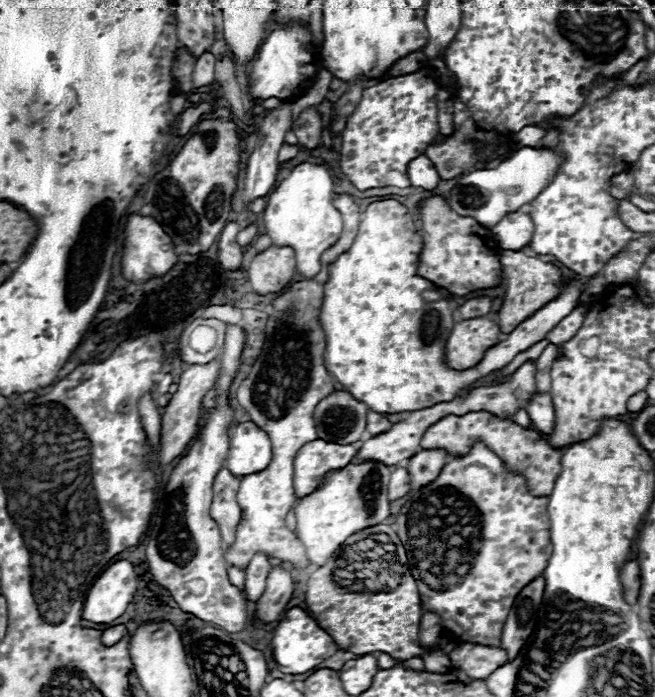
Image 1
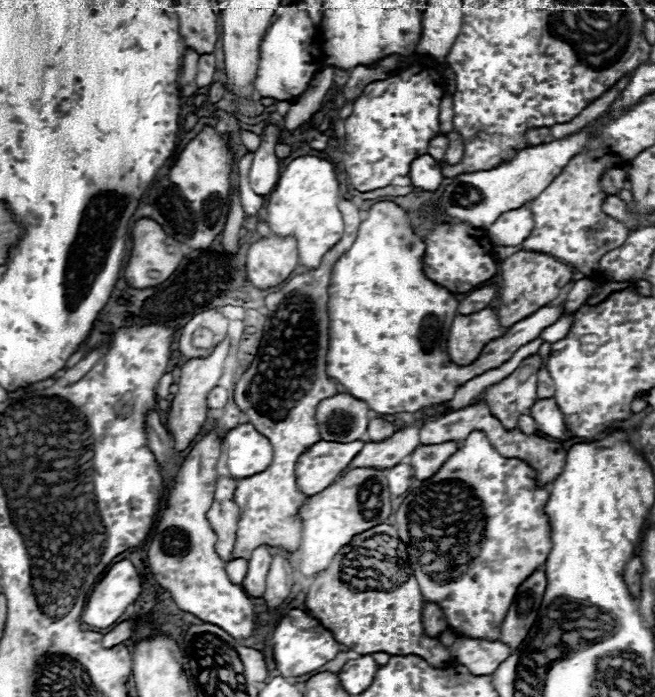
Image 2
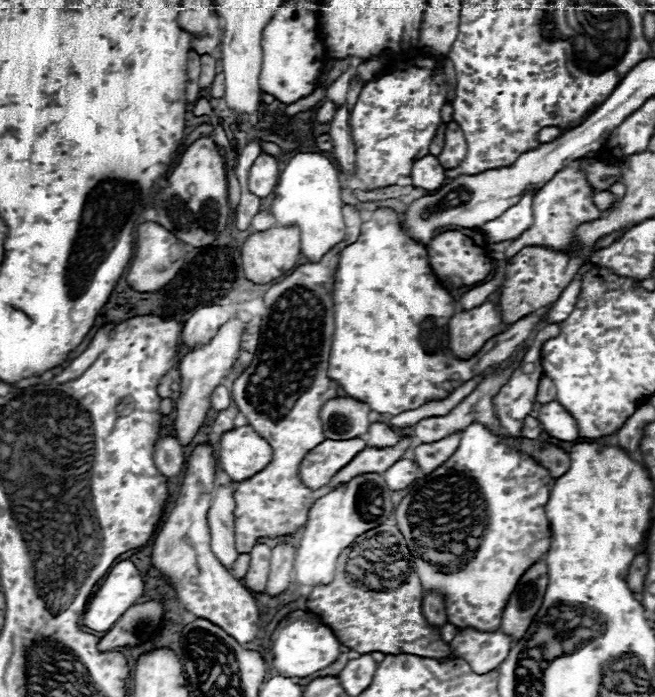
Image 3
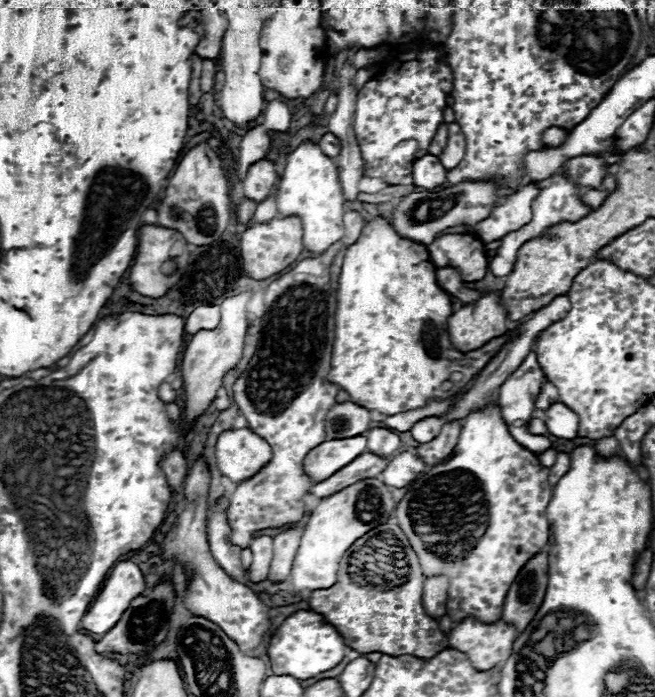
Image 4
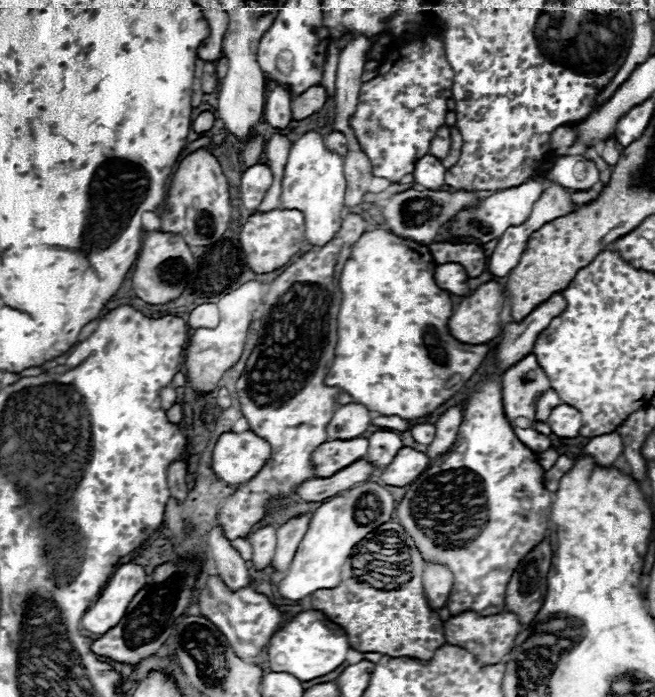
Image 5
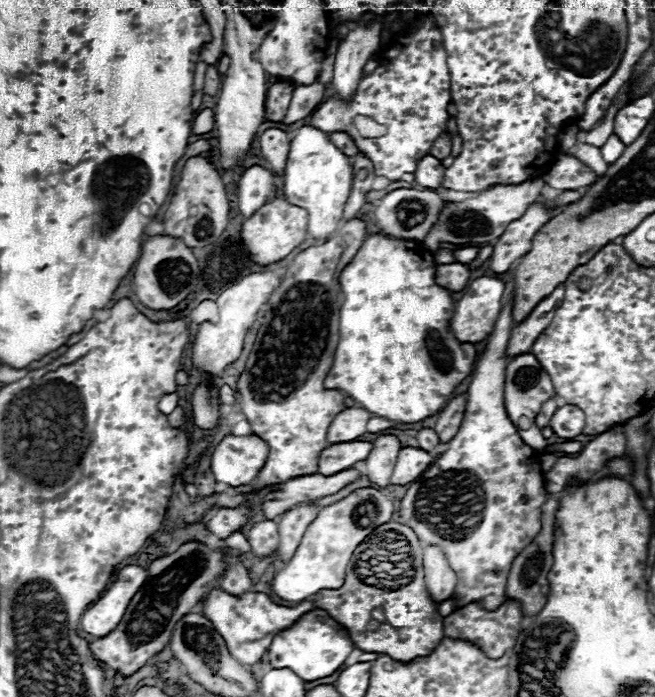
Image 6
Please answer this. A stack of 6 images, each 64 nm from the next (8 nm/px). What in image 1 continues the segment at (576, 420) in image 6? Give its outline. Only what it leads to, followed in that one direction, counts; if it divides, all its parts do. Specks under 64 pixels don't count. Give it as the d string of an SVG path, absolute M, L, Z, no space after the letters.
M536 394L530 404L526 404L526 412L534 424L534 428L542 434L552 434L556 414L554 414L554 404L550 394Z

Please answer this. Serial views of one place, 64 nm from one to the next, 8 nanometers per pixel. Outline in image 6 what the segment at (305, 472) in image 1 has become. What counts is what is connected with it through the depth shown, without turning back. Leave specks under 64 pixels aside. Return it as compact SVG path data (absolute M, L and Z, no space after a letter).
M354 440L350 444L328 446L322 450L322 456L318 460L318 474L330 476L330 474L336 474L340 470L348 470L354 464L366 460L370 450L372 450L372 444L362 442L362 440Z

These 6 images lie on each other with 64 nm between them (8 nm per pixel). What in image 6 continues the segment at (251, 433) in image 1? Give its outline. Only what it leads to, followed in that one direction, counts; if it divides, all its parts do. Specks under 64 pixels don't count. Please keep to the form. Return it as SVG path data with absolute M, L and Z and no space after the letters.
M226 436L214 450L212 474L226 486L248 486L262 470L268 446L258 436Z

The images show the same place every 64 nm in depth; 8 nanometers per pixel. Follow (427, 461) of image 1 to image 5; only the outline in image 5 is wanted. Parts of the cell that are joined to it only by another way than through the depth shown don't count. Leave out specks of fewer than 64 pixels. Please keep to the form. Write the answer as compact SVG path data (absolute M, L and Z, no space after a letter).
M456 404L452 408L448 408L436 422L436 438L434 444L430 444L426 448L426 454L430 456L430 460L436 458L436 454L444 454L450 444L456 440L458 436L458 428L462 424L462 414L464 414L464 404Z

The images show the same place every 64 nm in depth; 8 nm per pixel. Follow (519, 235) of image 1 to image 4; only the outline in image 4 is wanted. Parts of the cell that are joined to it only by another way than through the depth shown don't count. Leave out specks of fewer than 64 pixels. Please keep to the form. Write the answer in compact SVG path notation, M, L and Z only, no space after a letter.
M532 182L526 186L520 186L514 194L510 194L506 200L492 206L492 212L488 218L474 224L470 230L484 242L494 242L506 236L512 230L522 228L532 220L532 200L540 194L540 184Z

